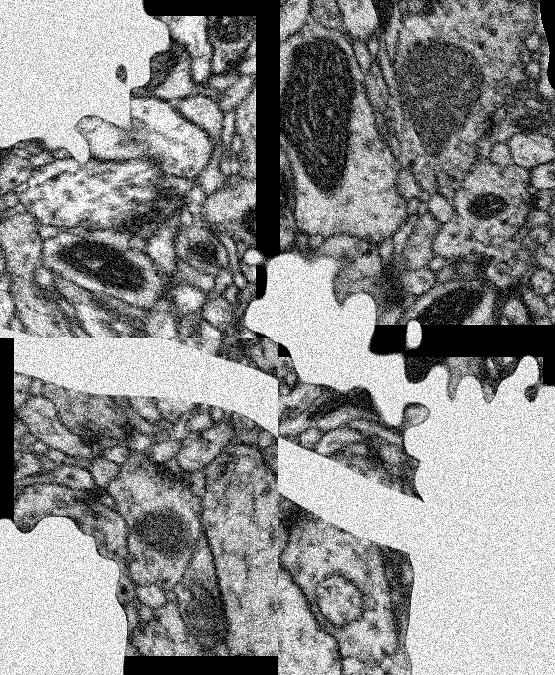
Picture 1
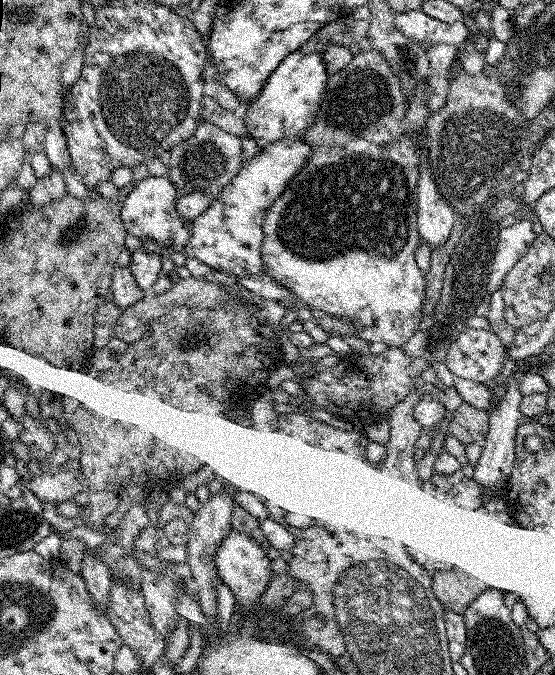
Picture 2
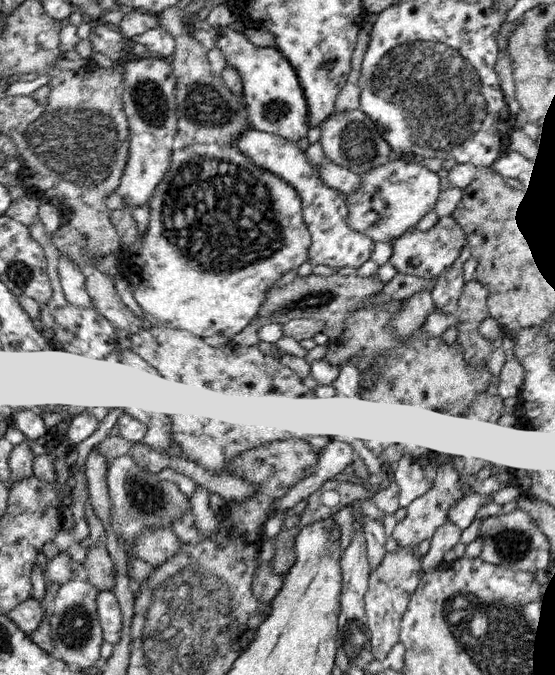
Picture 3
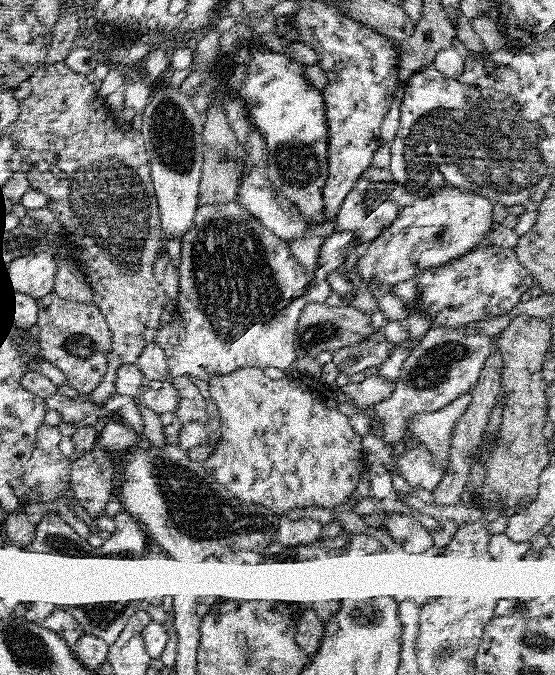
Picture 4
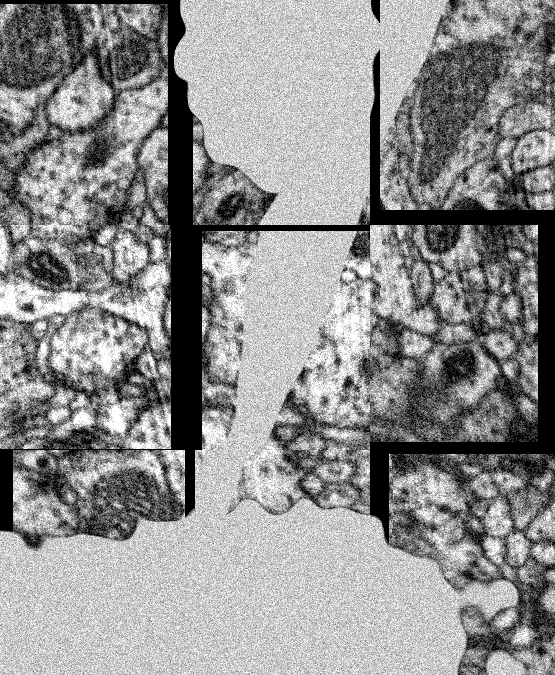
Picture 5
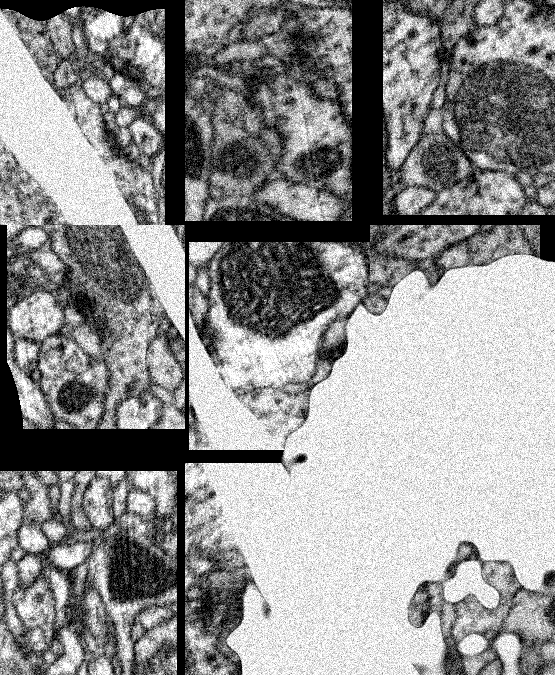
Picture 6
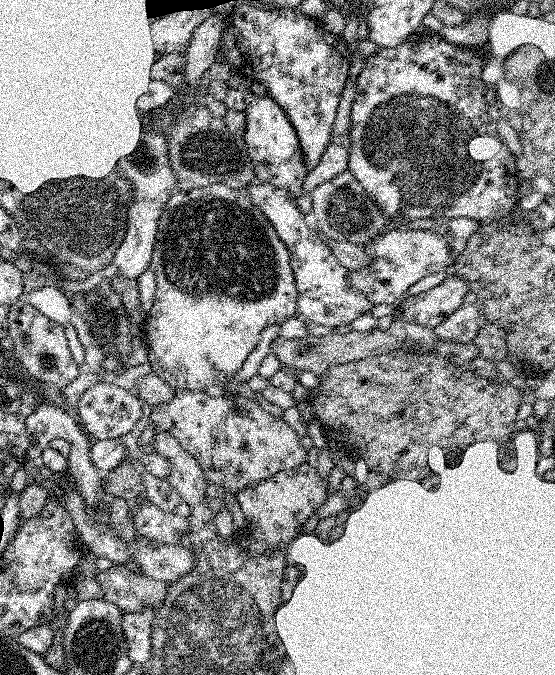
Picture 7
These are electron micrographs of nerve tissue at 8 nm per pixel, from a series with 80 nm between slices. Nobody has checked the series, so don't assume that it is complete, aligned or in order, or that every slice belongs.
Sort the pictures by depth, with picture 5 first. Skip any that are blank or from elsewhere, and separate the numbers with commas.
5, 1, 4, 6, 3, 7, 2

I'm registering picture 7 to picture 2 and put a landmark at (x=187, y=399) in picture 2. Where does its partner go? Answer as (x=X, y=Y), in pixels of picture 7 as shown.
(x=400, y=436)

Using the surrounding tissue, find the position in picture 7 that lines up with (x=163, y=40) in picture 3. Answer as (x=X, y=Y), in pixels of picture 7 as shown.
(x=158, y=95)

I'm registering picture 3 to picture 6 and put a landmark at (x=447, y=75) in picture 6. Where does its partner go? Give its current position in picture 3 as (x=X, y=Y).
(x=361, y=48)

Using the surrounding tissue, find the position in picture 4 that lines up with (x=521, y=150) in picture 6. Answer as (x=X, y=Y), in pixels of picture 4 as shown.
(x=500, y=177)

